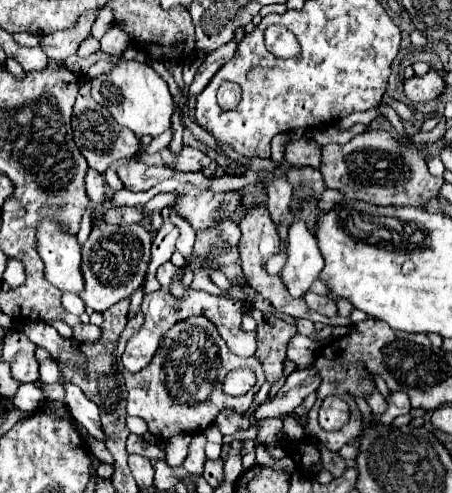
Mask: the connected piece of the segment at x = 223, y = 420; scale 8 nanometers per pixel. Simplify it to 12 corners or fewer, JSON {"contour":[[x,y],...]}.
{"contour":[[220,412],[216,424],[222,434],[250,428],[248,416]]}

